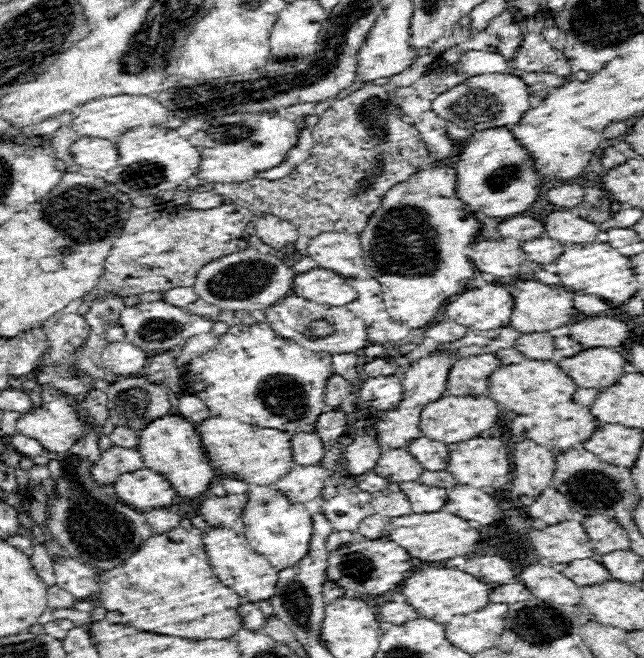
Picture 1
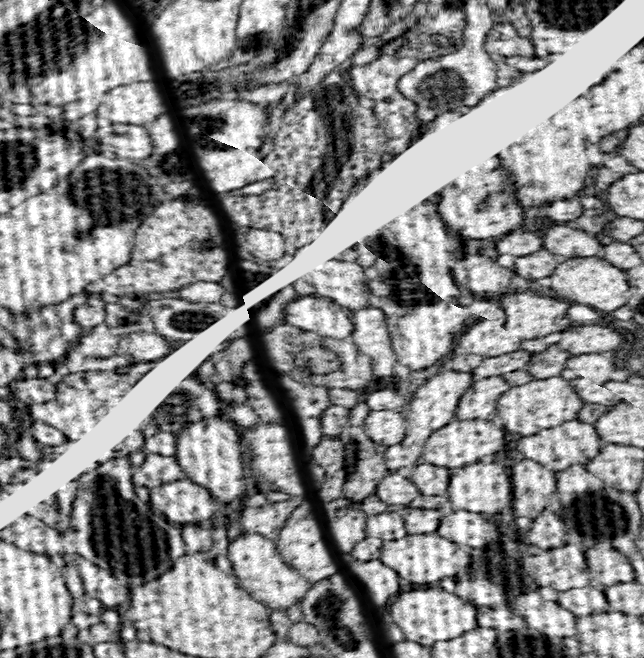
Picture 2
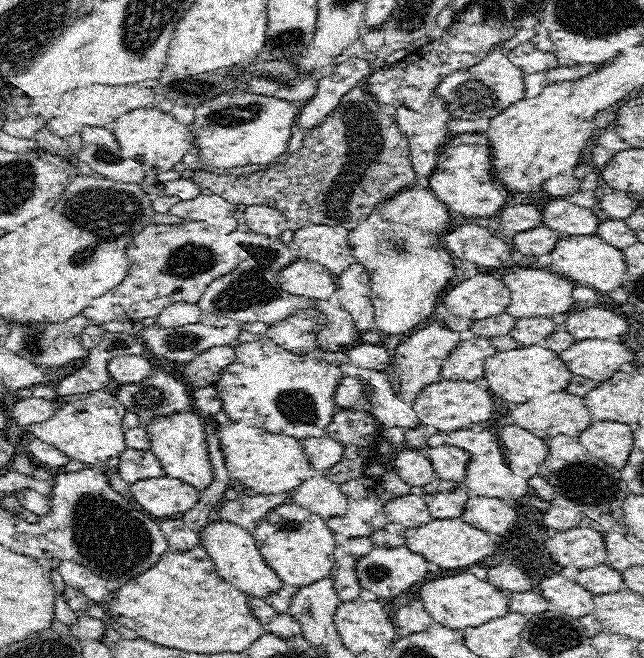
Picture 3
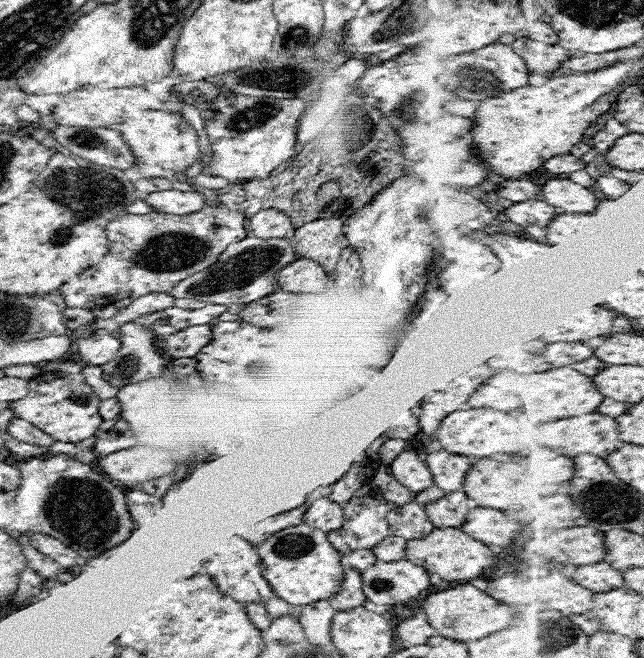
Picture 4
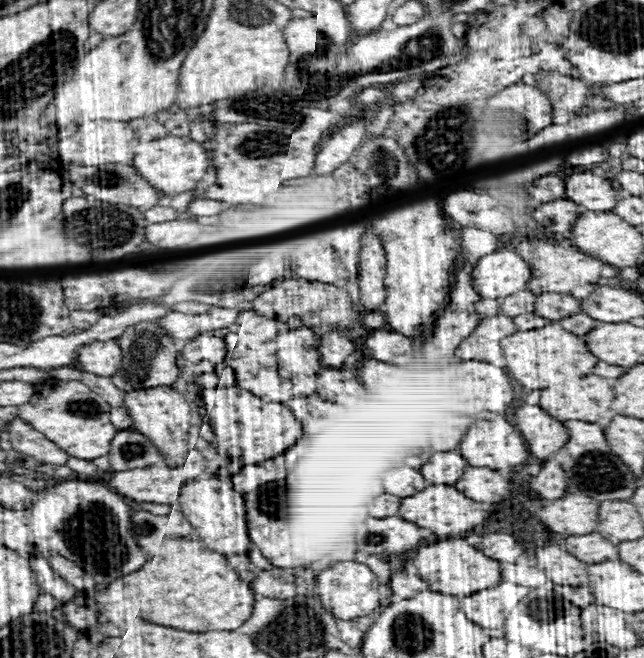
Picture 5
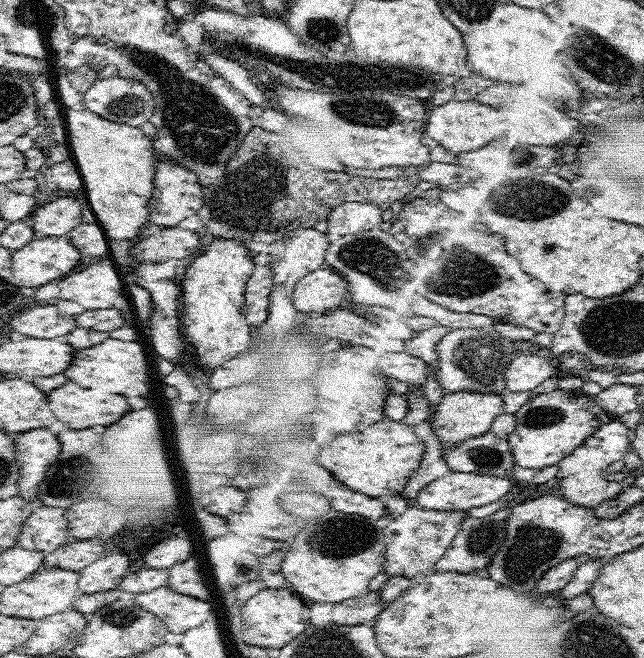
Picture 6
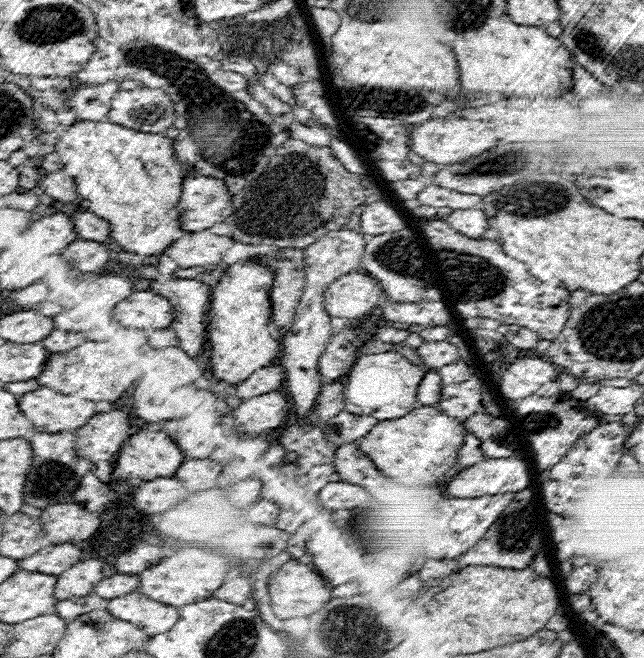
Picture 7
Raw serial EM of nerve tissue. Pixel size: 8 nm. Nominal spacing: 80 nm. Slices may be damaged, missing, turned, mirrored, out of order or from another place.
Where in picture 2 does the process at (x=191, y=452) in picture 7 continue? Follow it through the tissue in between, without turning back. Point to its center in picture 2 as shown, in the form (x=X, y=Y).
(x=433, y=481)

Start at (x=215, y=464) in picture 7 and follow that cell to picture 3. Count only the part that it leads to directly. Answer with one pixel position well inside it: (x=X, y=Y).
(x=452, y=505)

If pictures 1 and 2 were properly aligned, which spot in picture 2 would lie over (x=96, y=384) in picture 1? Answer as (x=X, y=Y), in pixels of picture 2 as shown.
(x=117, y=371)

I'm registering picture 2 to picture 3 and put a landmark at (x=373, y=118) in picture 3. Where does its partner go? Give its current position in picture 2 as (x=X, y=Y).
(x=347, y=112)

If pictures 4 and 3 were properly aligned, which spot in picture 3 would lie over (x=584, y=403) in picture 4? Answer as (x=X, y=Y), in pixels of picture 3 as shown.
(x=558, y=381)

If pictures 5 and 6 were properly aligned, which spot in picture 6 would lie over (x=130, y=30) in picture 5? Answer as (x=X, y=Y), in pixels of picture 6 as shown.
(x=511, y=0)

